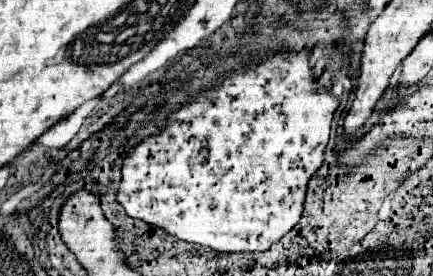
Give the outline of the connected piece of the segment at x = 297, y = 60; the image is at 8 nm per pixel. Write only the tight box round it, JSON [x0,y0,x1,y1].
[117,51,339,253]

